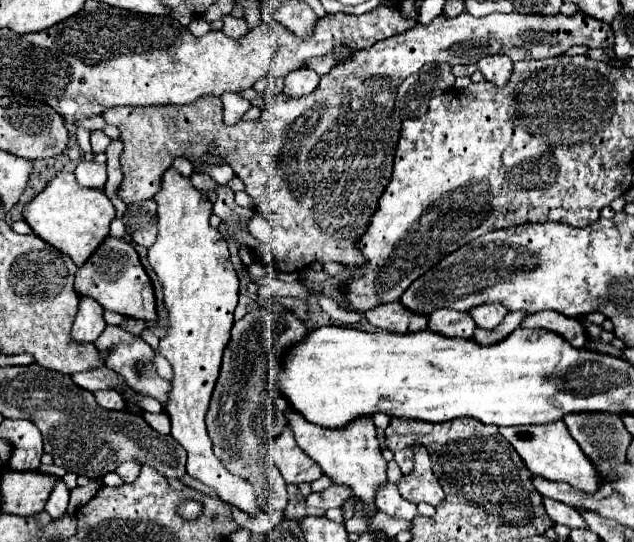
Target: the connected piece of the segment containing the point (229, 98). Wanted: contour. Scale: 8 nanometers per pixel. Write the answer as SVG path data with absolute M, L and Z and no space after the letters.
M235 92L223 94L221 100L223 100L223 106L225 106L225 124L227 124L227 126L239 122L241 116L251 108L251 102L245 100L245 98L241 98L241 96L235 94Z

